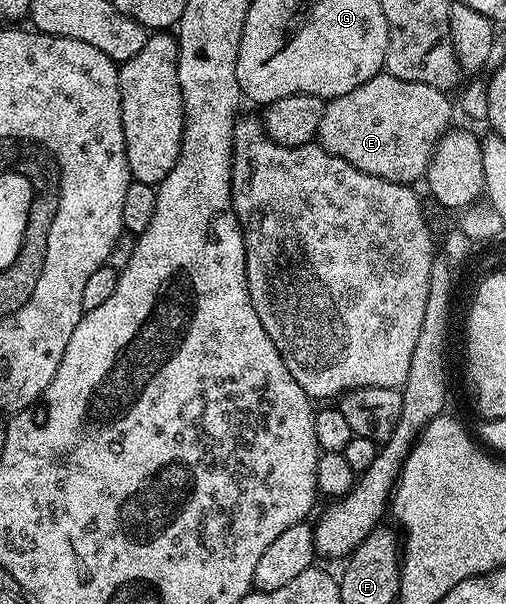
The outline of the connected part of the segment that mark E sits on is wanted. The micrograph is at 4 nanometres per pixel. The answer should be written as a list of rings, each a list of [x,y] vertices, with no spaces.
[[[382,72],[367,84],[326,101],[316,141],[327,152],[371,176],[413,184],[416,178],[424,179],[438,142],[454,125],[455,106],[449,103],[449,97],[431,84],[399,80]]]

